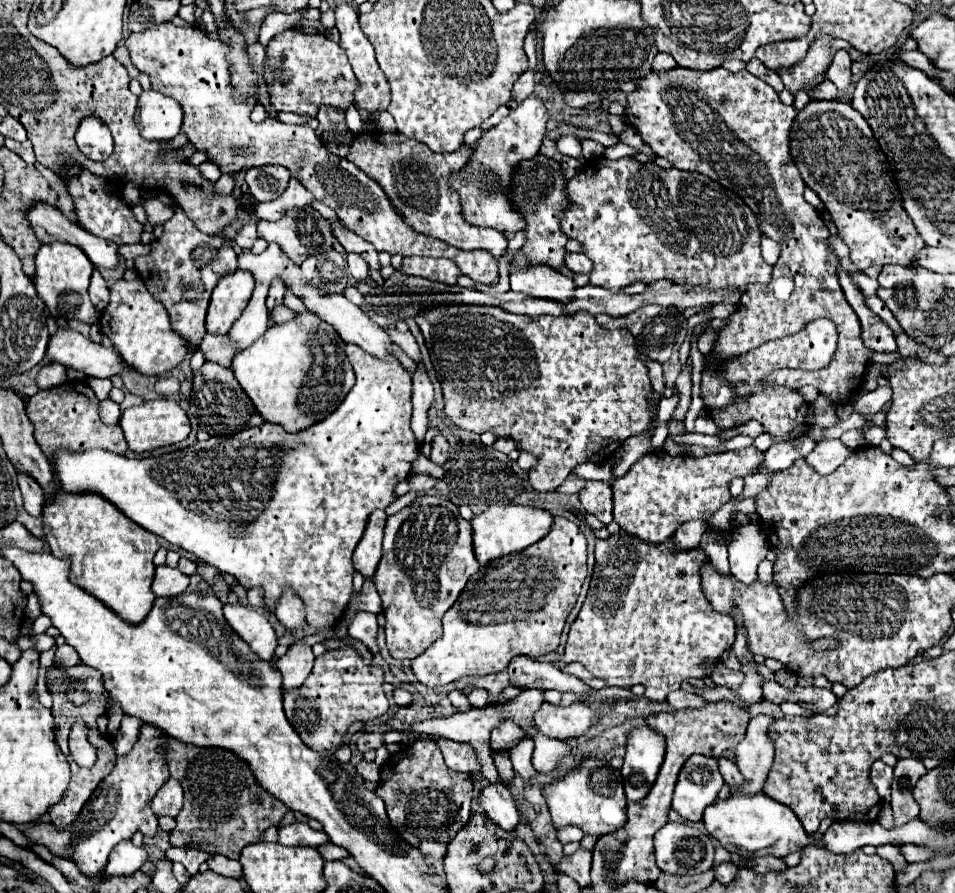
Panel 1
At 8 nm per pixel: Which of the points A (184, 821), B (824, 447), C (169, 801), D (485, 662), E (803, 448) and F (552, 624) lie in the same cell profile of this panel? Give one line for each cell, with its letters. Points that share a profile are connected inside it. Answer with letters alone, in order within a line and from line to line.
A
B
C
D F
E

